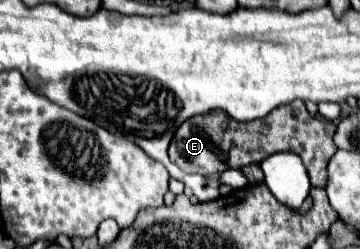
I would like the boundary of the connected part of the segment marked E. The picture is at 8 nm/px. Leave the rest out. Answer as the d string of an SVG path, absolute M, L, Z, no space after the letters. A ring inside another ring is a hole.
M294 101L286 107L278 107L278 111L272 111L266 119L258 119L254 123L234 123L234 119L228 119L224 111L212 111L188 119L174 133L168 153L170 161L176 163L182 171L210 177L226 171L228 167L242 169L250 163L262 163L266 157L278 151L292 151L300 155L300 159L304 161L312 187L324 189L328 185L328 171L326 171L328 161L338 151L338 147L334 147L332 141L334 133L336 125L332 121L306 115L304 101ZM228 155L230 155L230 165L228 165Z

